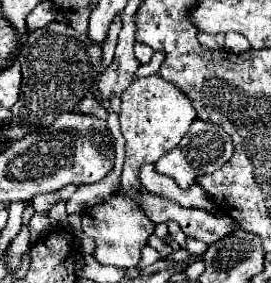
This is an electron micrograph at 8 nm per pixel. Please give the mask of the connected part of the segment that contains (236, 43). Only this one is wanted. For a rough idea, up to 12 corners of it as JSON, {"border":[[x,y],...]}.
{"border":[[240,33],[226,35],[226,49],[242,53],[250,43]]}

